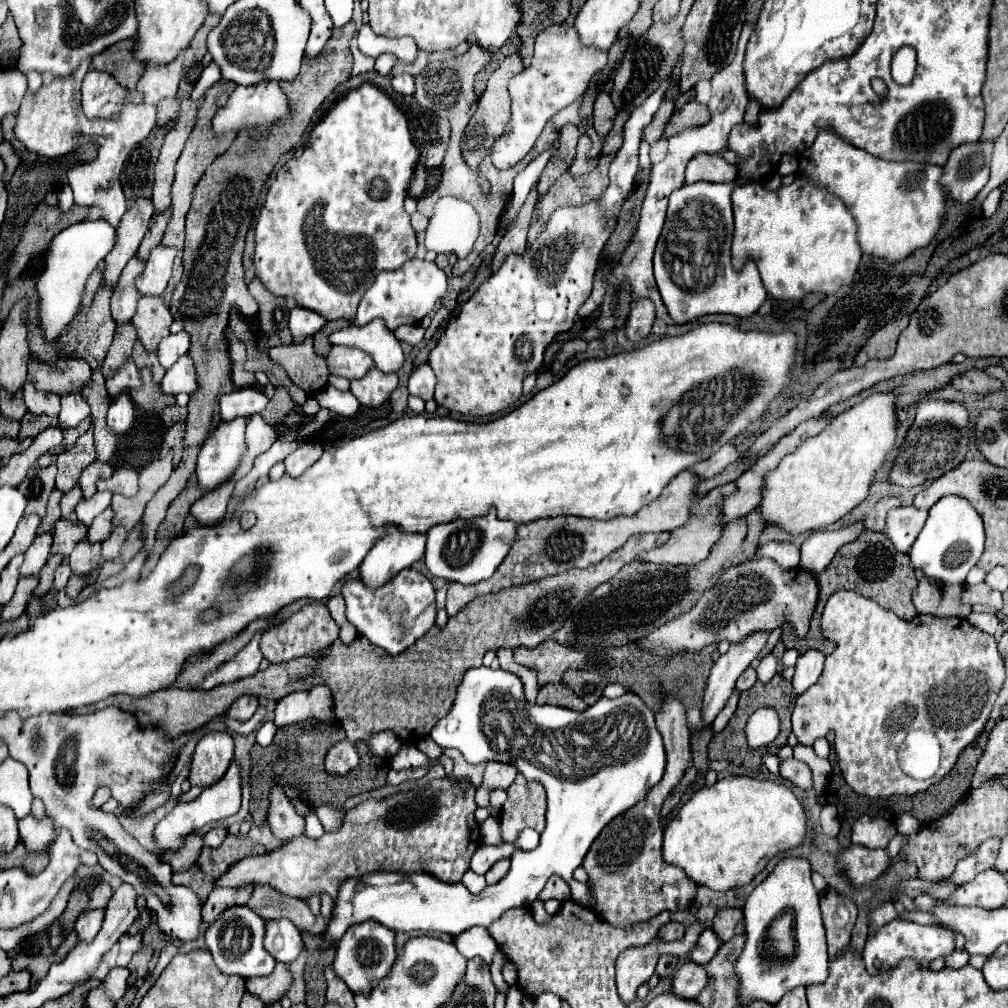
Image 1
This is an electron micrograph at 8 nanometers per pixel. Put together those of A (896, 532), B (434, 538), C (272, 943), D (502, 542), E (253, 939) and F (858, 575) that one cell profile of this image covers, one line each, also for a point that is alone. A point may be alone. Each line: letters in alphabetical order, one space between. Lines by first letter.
A
B D
C
E
F

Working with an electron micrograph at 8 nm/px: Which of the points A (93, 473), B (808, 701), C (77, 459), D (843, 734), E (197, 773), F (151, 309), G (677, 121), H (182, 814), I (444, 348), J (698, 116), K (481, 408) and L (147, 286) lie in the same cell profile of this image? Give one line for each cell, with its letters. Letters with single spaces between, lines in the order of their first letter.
A
B D
C
E
F
G J
H
I K
L

